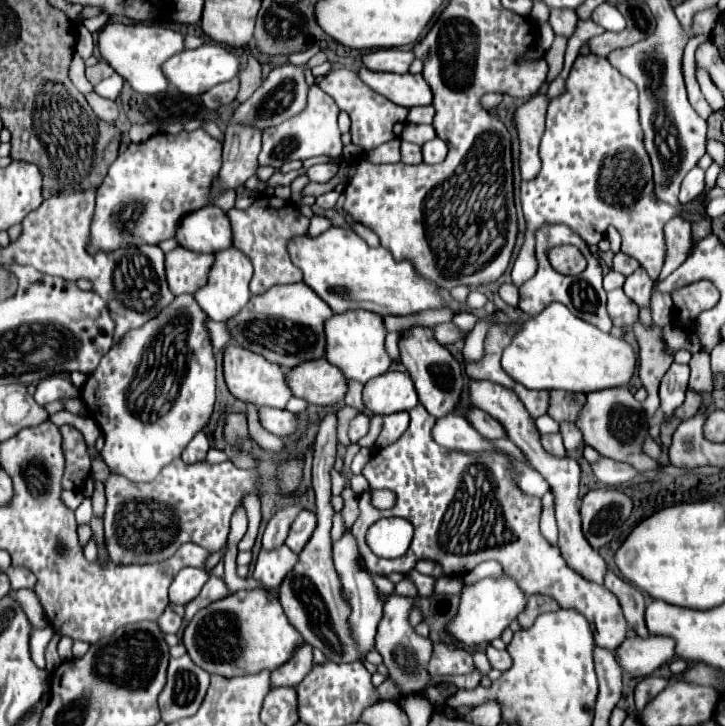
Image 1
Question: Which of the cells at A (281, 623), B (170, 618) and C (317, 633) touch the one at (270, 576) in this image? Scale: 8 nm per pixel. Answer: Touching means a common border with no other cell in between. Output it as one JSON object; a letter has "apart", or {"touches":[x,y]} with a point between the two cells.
{"A":{"touches":[268,589]},"B":"apart","C":{"touches":[287,572]}}

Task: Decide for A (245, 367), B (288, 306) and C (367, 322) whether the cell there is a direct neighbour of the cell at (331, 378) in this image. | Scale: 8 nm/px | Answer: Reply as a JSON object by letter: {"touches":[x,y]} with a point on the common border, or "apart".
{"A":{"touches":[288,384]},"B":{"touches":[305,362]},"C":{"touches":[337,366]}}

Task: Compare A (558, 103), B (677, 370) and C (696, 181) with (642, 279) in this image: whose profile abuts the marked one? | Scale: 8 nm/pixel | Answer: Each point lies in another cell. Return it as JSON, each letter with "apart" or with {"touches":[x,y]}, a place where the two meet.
{"A":{"touches":[646,272]},"B":"apart","C":"apart"}

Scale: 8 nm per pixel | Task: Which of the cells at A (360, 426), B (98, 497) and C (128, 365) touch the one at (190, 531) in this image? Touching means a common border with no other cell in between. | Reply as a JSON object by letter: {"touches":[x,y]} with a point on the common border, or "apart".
{"A":"apart","B":{"touches":[105,499]},"C":{"touches":[143,481]}}

